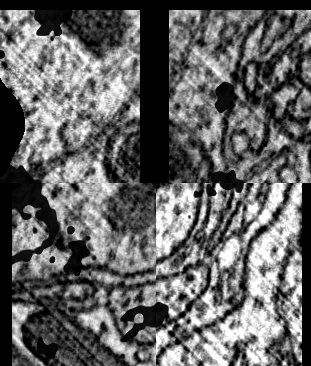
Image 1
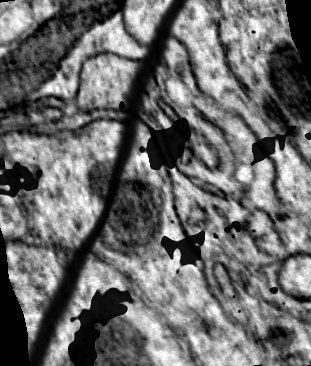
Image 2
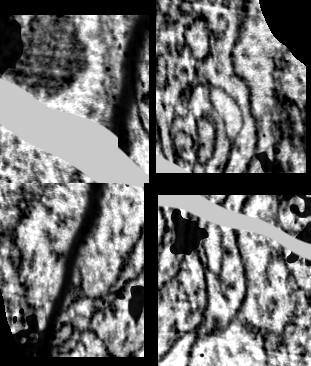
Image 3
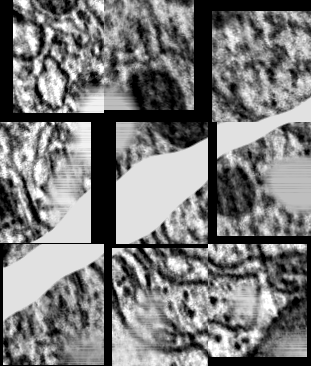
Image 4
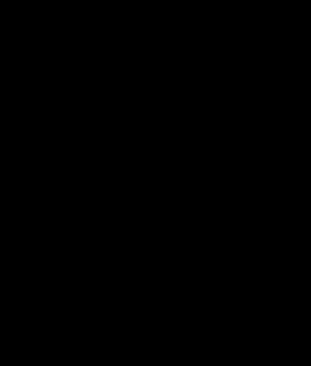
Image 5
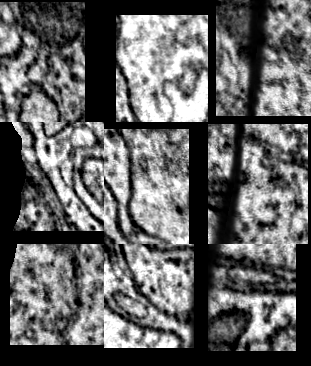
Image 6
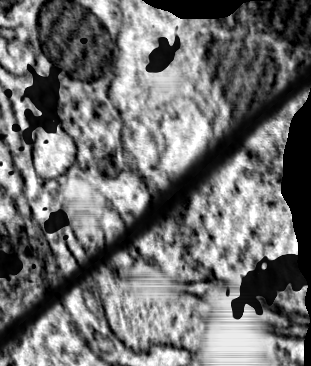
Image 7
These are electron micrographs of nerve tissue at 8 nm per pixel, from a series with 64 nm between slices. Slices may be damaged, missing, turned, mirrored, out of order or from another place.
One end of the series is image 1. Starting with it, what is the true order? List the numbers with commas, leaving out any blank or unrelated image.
1, 2, 3, 4, 6, 7

